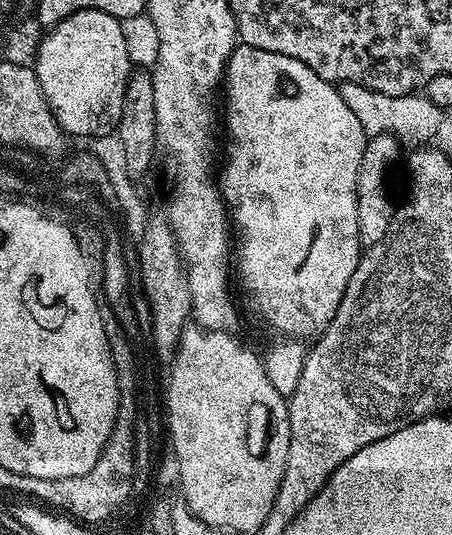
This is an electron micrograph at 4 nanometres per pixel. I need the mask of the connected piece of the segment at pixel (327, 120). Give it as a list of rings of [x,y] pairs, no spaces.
[[[239,43],[230,60],[226,64],[224,92],[226,88],[226,136],[230,141],[226,144],[226,165],[220,168],[220,191],[226,201],[229,219],[232,221],[232,264],[236,269],[236,280],[242,283],[244,291],[250,295],[258,316],[278,336],[287,336],[290,340],[278,340],[267,352],[264,352],[266,377],[276,386],[280,395],[289,398],[296,390],[296,382],[300,382],[300,374],[304,370],[307,345],[298,340],[309,341],[317,337],[332,322],[340,302],[344,298],[344,290],[356,270],[364,245],[358,237],[356,220],[356,178],[360,170],[360,158],[366,149],[367,134],[356,119],[356,114],[348,110],[344,98],[340,98],[337,87],[330,84],[320,74],[316,74],[304,62],[296,58],[288,58],[288,54],[276,54],[272,50],[260,50],[256,46]]]

